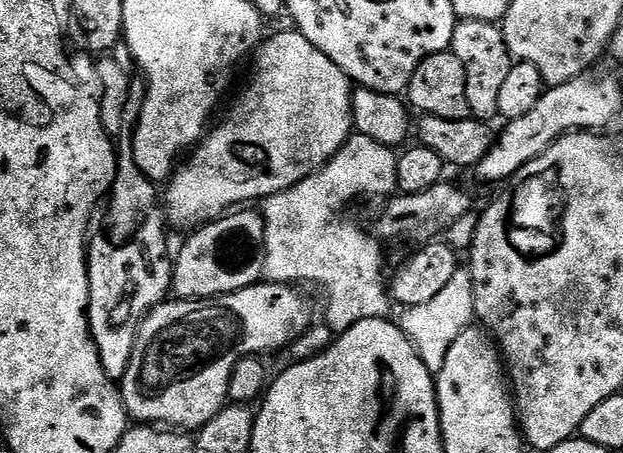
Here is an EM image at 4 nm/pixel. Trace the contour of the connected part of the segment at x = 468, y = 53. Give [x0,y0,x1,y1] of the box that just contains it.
[450,18,513,122]

